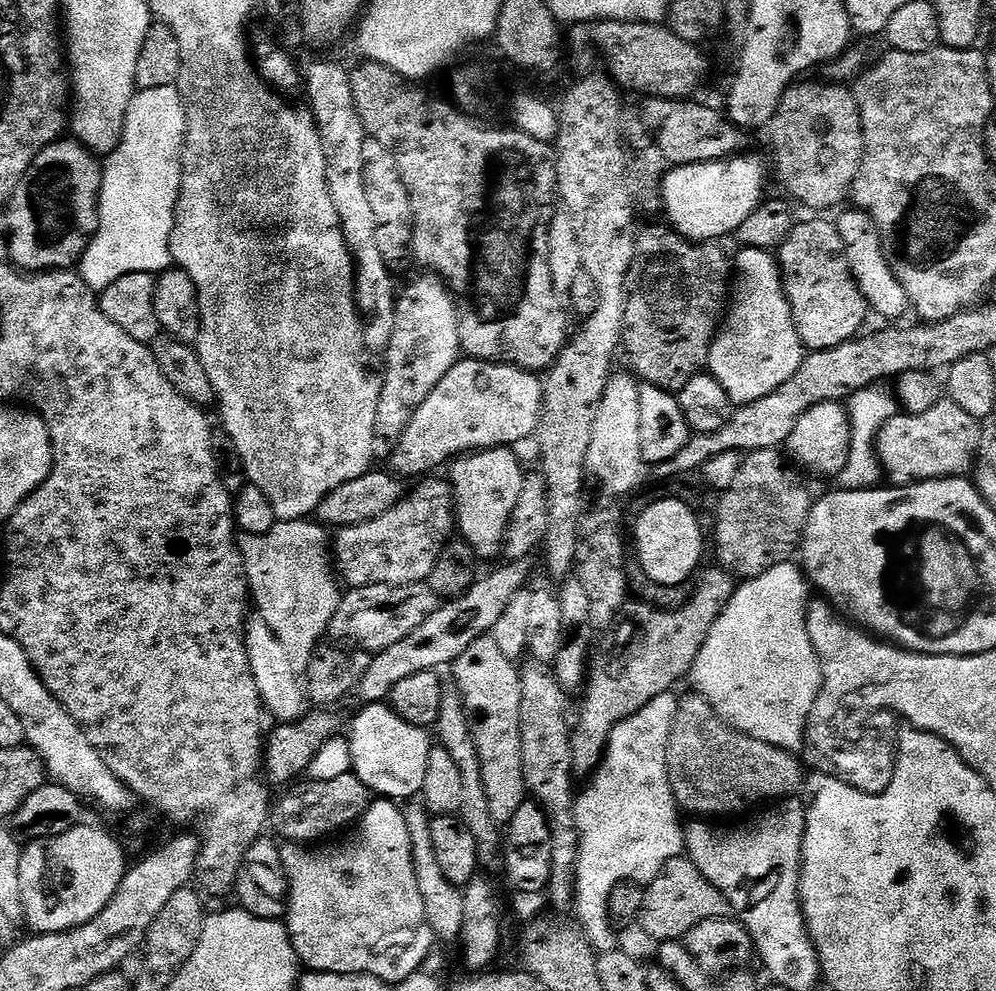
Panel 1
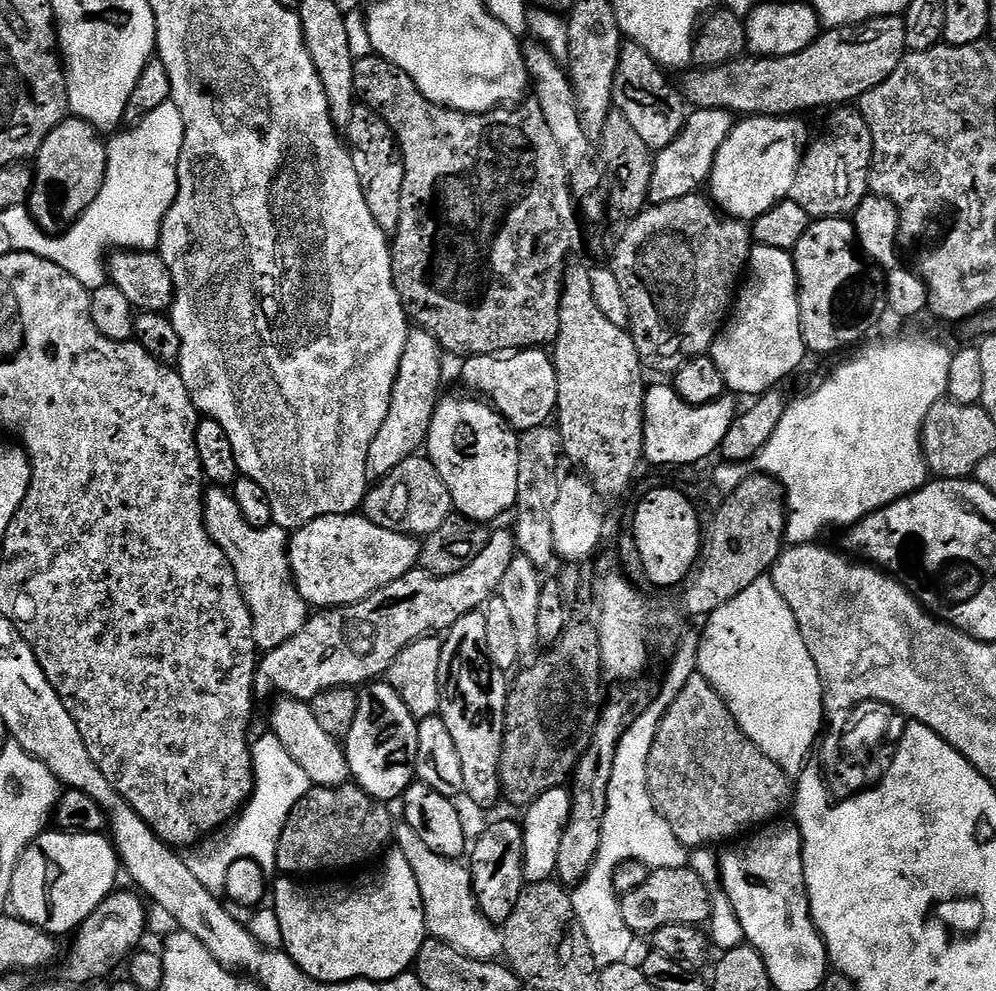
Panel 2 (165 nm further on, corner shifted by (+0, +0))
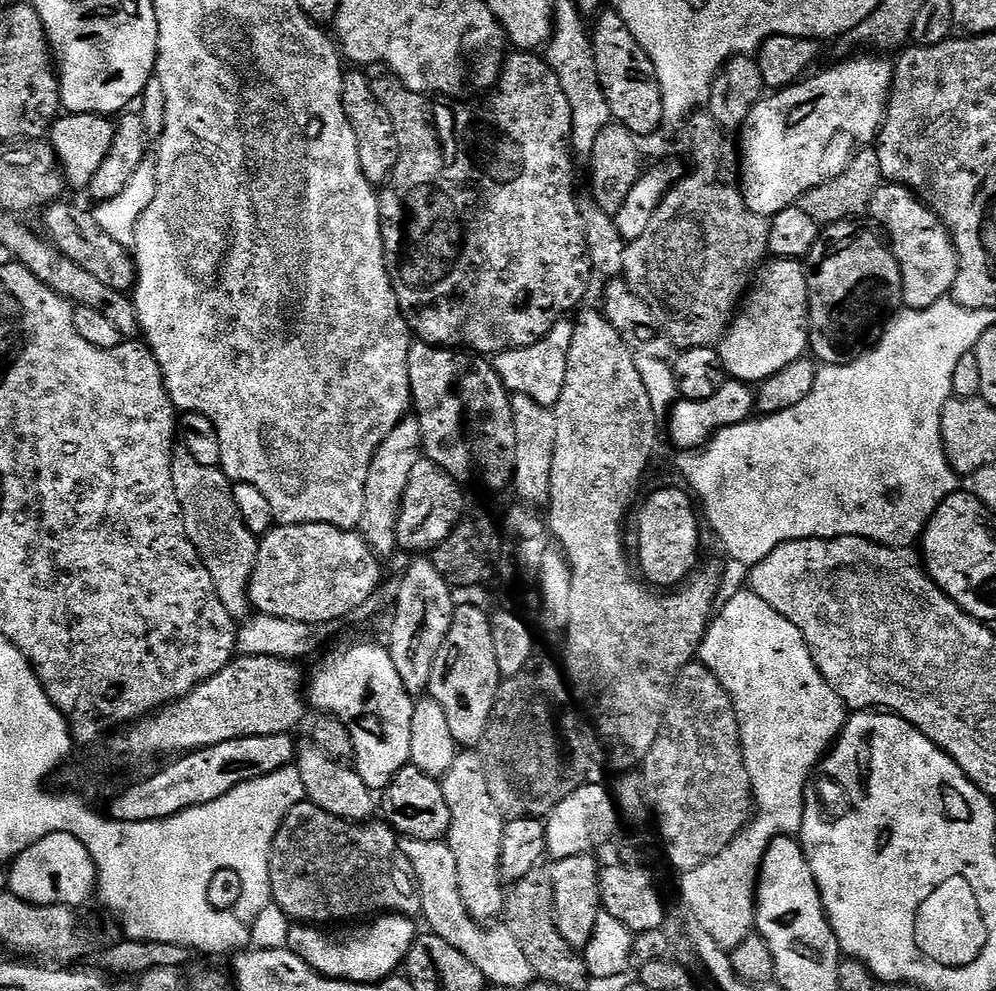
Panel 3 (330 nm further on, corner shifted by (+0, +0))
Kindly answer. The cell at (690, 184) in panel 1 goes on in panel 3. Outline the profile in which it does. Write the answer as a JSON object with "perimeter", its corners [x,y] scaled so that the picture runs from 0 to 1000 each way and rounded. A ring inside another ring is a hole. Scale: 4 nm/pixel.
{"perimeter":[[[871,55],[876,57],[859,57],[856,61],[847,61],[820,77],[812,76],[789,89],[776,92],[764,99],[753,111],[741,133],[742,181],[745,183],[749,208],[753,208],[757,216],[774,220],[785,212],[796,209],[814,190],[845,176],[861,147],[871,147],[879,142],[888,122],[888,112],[892,109],[897,66],[893,62],[891,65],[887,55]]]}

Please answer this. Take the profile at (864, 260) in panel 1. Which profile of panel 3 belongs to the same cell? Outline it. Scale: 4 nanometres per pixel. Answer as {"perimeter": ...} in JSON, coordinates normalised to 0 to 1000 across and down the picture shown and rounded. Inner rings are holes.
{"perimeter":[[[888,184],[878,196],[873,218],[892,233],[891,241],[906,276],[907,310],[930,313],[938,305],[949,302],[958,289],[964,265],[956,238],[940,215],[910,188]]]}

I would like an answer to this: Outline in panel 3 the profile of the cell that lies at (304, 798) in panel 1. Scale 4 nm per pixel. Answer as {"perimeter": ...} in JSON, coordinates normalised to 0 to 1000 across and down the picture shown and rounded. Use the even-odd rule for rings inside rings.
{"perimeter":[[[310,809],[297,811],[287,821],[274,848],[270,864],[270,876],[273,907],[288,922],[290,929],[303,932],[328,932],[327,930],[333,930],[335,928],[353,928],[356,924],[369,926],[374,922],[400,922],[403,916],[422,916],[418,912],[418,909],[422,907],[422,902],[418,899],[418,886],[414,883],[414,875],[408,866],[408,862],[404,862],[404,858],[402,857],[402,844],[389,829],[381,829],[382,831],[376,830],[354,830],[352,827],[345,827],[343,824],[337,824],[333,820],[328,820],[327,817],[321,816],[319,812]]]}

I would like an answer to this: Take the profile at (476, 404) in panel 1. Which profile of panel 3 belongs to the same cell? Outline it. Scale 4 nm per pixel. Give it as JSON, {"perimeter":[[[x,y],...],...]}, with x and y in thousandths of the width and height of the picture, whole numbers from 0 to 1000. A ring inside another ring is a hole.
{"perimeter":[[[563,321],[538,347],[527,351],[509,351],[506,355],[497,356],[498,376],[511,397],[531,400],[536,402],[536,406],[557,413],[568,383],[568,361],[572,351],[574,328],[573,322]]]}

